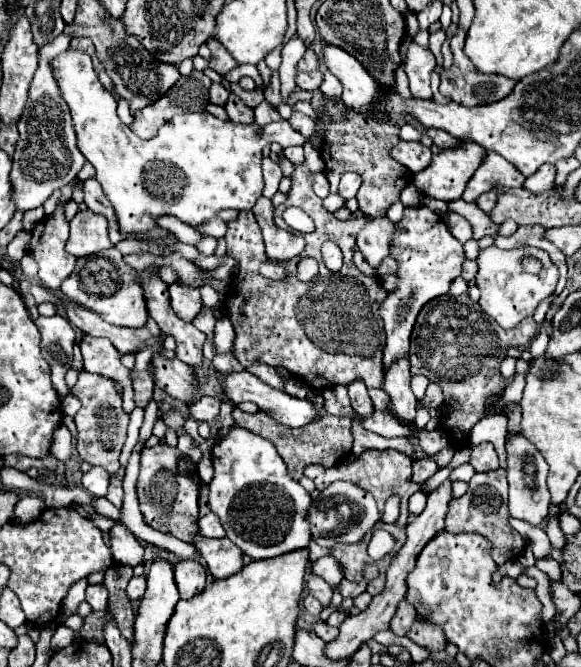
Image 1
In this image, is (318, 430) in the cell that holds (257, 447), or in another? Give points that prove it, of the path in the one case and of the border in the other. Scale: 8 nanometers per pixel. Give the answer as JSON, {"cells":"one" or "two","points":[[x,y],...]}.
{"cells":"two","points":[[238,425],[240,428],[245,428],[251,433],[269,440],[286,463],[288,474],[293,479],[298,480]]}

